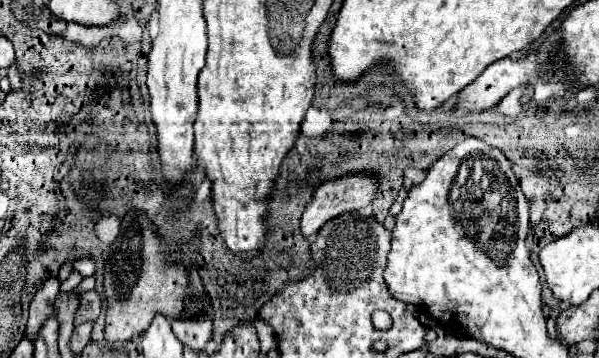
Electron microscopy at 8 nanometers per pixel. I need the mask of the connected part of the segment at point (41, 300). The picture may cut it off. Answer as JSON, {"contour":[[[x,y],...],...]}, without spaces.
{"contour":[[[47,279],[43,283],[43,287],[37,291],[37,295],[33,297],[31,307],[29,307],[29,323],[27,323],[27,331],[25,331],[29,341],[35,341],[43,323],[49,317],[55,317],[53,303],[55,303],[57,293],[59,293],[59,281],[57,279]]]}

